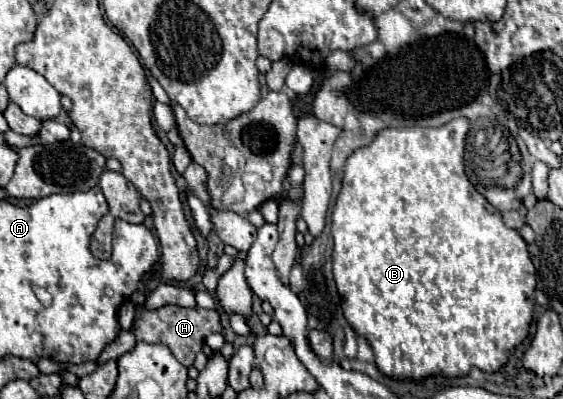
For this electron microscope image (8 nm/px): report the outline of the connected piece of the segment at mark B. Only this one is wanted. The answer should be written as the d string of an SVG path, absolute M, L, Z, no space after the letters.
M453 118L451 122L439 128L387 128L377 134L377 138L365 146L355 150L345 164L343 174L343 188L337 198L335 210L332 212L331 233L333 235L333 274L337 282L337 290L343 298L341 308L349 322L349 326L363 336L373 352L379 370L395 380L425 380L429 376L467 376L471 368L479 368L483 372L497 372L501 370L513 350L527 338L529 326L533 320L533 306L535 306L535 268L527 252L525 240L519 236L517 230L511 230L503 224L501 214L479 196L475 186L465 176L463 168L463 150L465 150L465 136L469 130L467 118Z

